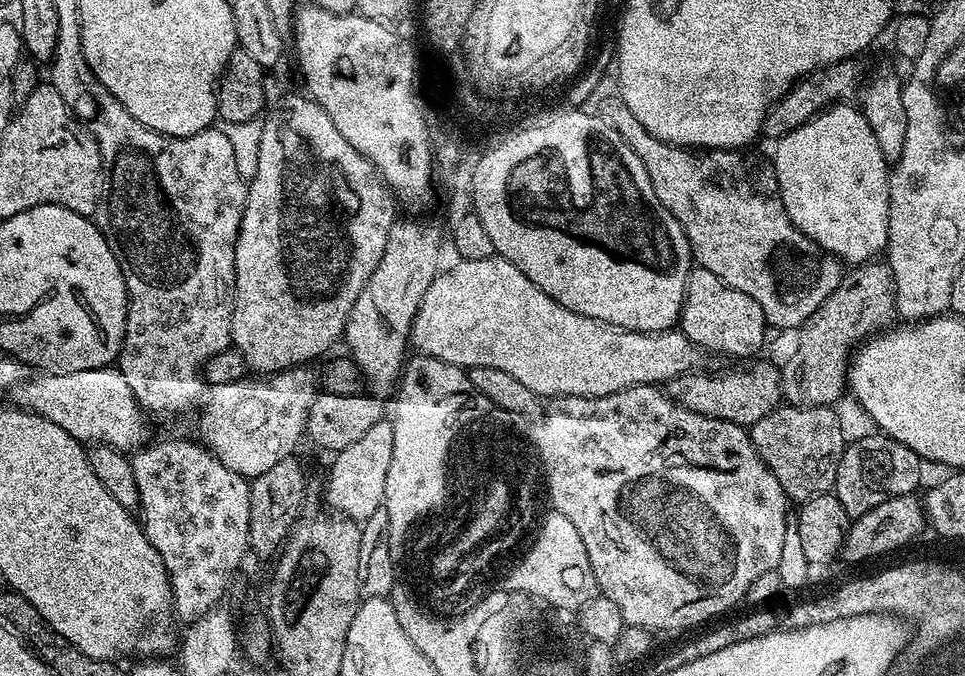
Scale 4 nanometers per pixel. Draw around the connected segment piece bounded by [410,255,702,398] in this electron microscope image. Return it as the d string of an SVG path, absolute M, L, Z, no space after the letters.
M498 255L490 258L482 258L482 262L474 262L473 260L455 261L453 268L445 267L443 270L437 271L434 282L430 282L430 290L426 290L426 294L422 294L422 302L416 311L416 317L412 323L412 335L410 344L417 353L433 356L442 362L450 362L457 364L458 367L465 370L477 368L478 366L494 366L498 370L506 370L506 374L510 374L513 378L518 378L518 382L522 382L522 386L530 386L530 390L535 392L537 397L551 398L554 396L609 396L623 388L630 386L638 386L639 384L663 385L665 382L672 380L676 376L681 376L683 372L691 372L697 367L696 364L702 357L701 349L684 337L684 333L679 330L669 330L667 332L635 332L634 330L626 330L619 328L613 324L607 324L601 320L594 318L586 318L582 314L578 314L574 310L566 310L566 306L562 306L558 302L554 302L554 298L550 298L550 294L546 294L538 286L534 286L534 282L530 282L530 278L526 278L526 274L522 274L522 270L518 270L518 266L514 266L508 260L504 260Z

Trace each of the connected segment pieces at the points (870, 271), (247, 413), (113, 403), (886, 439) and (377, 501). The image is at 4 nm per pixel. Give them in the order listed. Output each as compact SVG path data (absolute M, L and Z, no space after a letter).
M887 263L857 264L845 271L838 290L799 329L796 349L780 368L781 397L792 406L835 405L835 400L848 388L848 369L854 349L873 334L887 329L896 319L896 291Z
M297 366L263 378L245 378L215 385L207 393L199 413L199 439L212 455L219 458L222 466L239 476L254 478L266 474L270 466L293 455L300 439L305 439L308 411L318 395L318 376L310 369Z
M119 367L78 370L74 374L57 376L40 374L37 377L37 380L23 380L10 389L11 403L15 407L38 414L54 422L54 426L62 426L66 434L85 446L109 444L110 447L119 448L121 452L128 454L149 443L149 417L134 398L130 386L126 386L126 378L122 378Z
M883 434L864 436L845 447L838 462L838 474L834 495L846 510L849 518L855 518L874 510L882 502L899 496L911 496L920 484L920 455L910 446L902 446L894 438Z
M391 419L379 420L363 438L358 438L358 442L346 446L346 450L335 453L332 469L328 472L328 485L324 488L324 496L328 499L327 507L333 513L347 516L350 520L362 522L374 514L384 503L384 491L386 490L386 474L390 470L390 458L394 454L394 426Z

